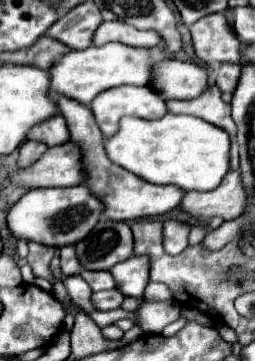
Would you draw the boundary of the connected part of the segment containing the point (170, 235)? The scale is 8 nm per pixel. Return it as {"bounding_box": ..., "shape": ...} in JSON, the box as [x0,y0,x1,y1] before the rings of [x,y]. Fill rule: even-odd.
{"bounding_box":[163,219,189,255],"shape":[[[167,219],[163,223],[163,247],[169,255],[179,255],[189,243],[187,243],[187,237],[189,237],[189,225],[183,223],[183,221],[173,221],[173,219]]]}

